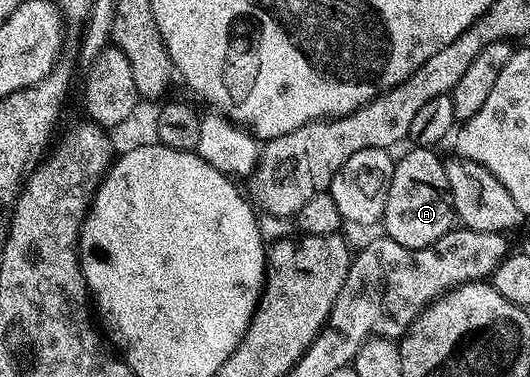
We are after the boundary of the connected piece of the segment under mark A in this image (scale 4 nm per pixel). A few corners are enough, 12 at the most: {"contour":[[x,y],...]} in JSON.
{"contour":[[442,159],[395,160],[382,231],[421,250],[453,230]]}

